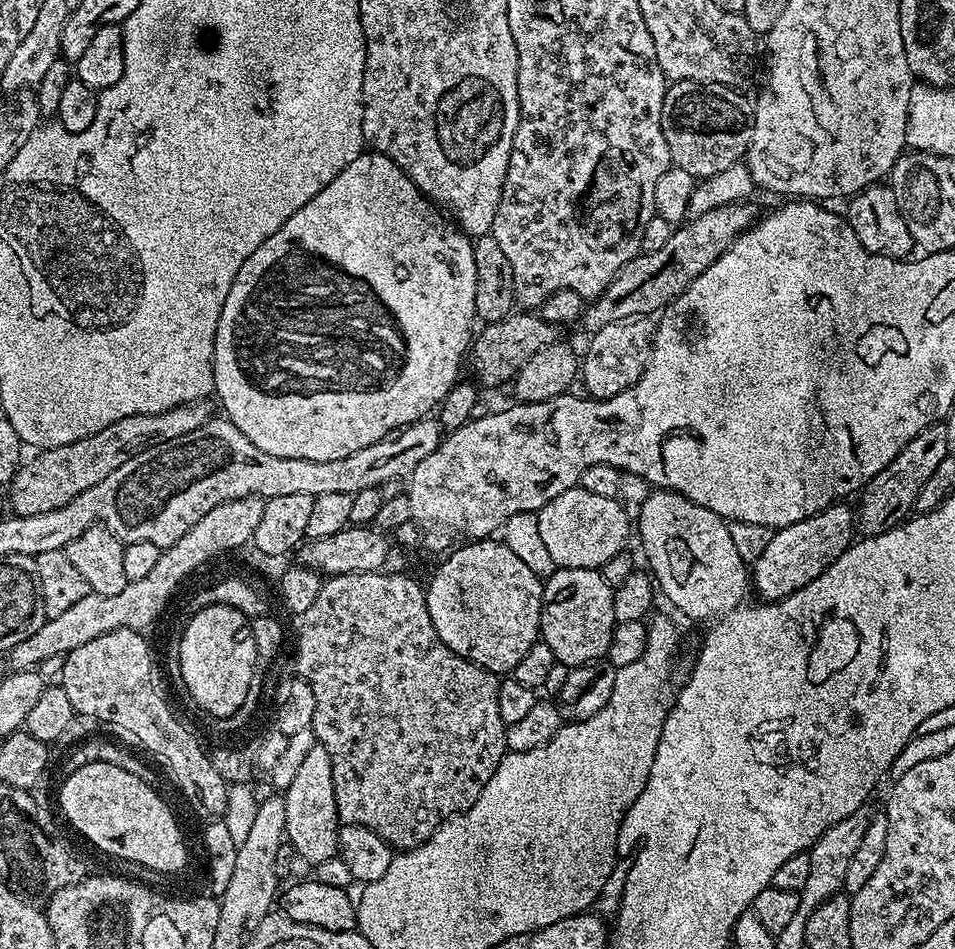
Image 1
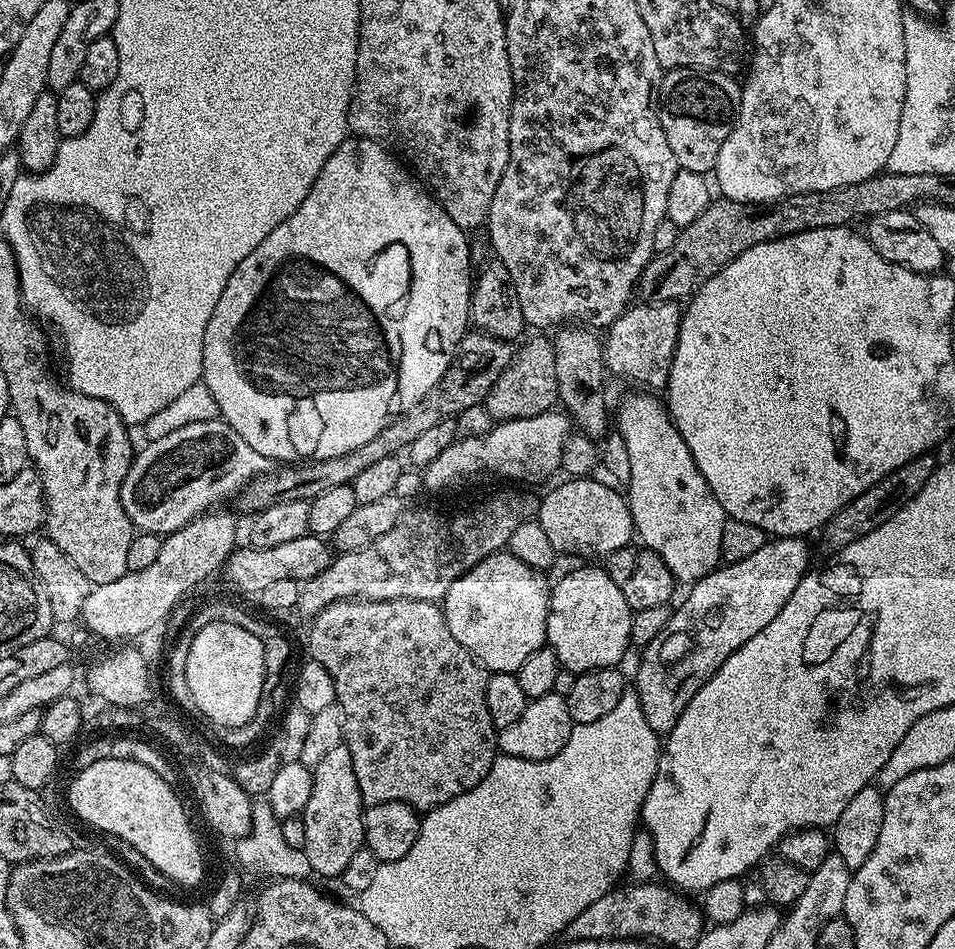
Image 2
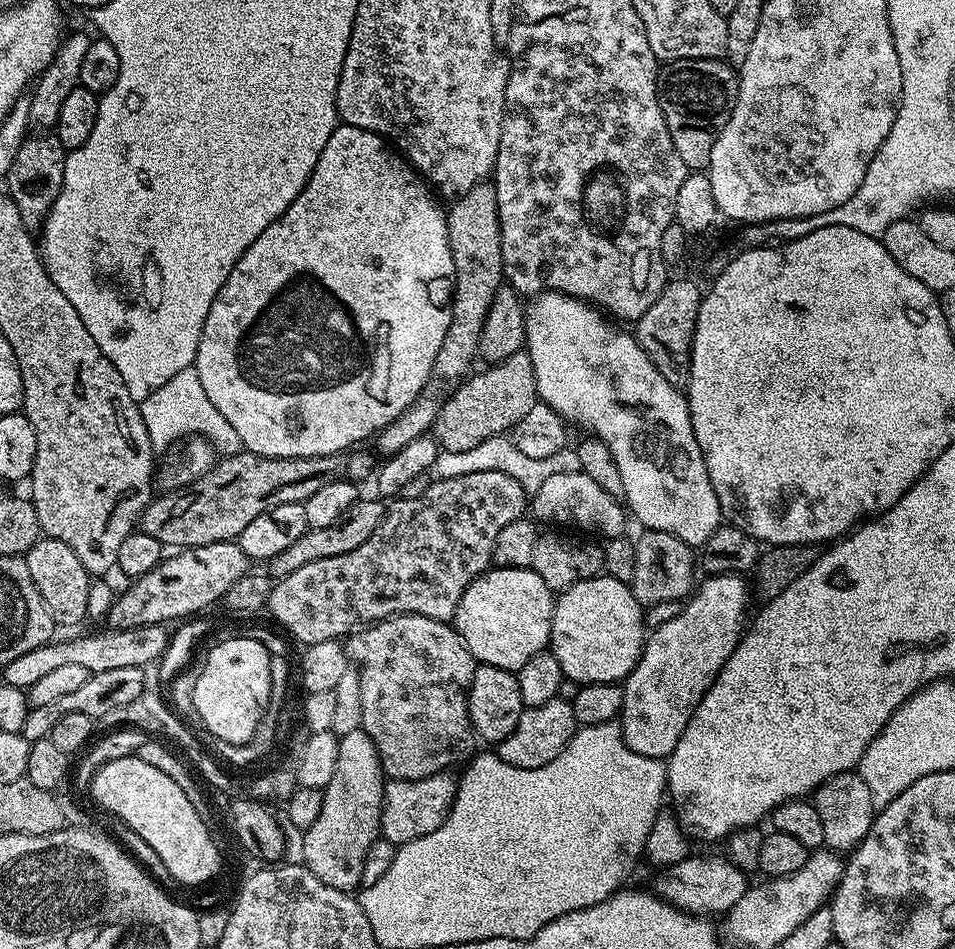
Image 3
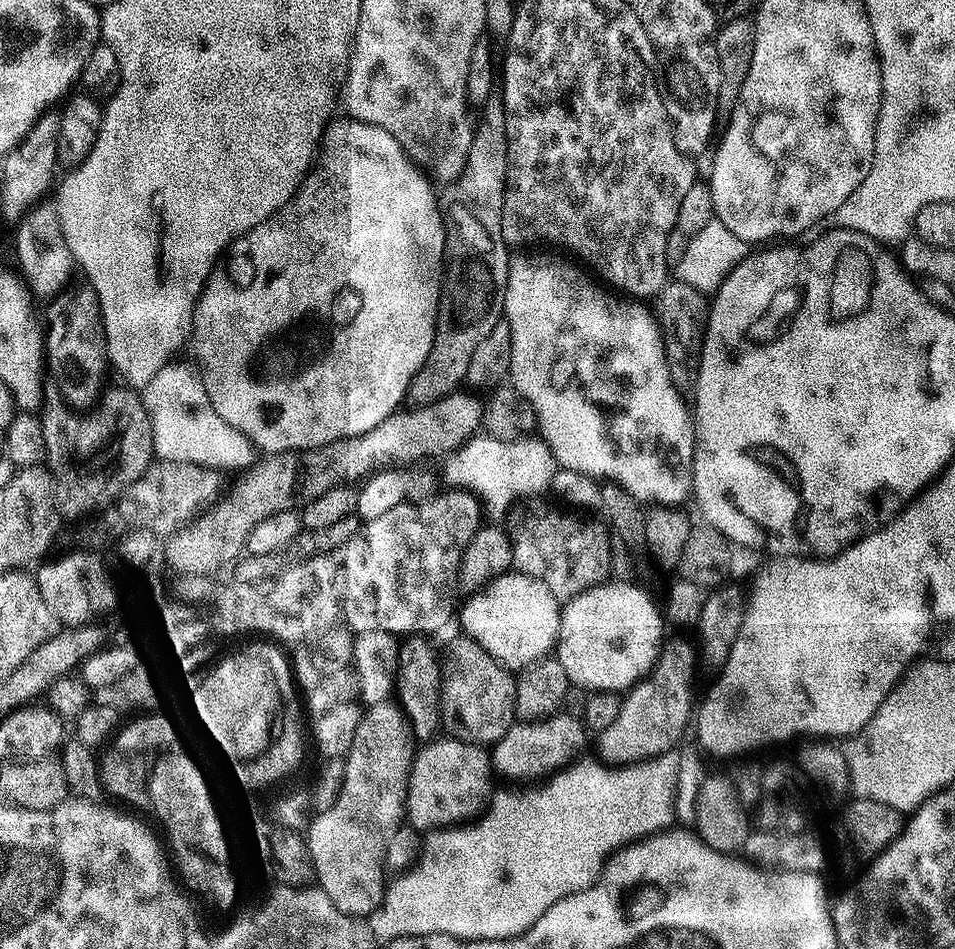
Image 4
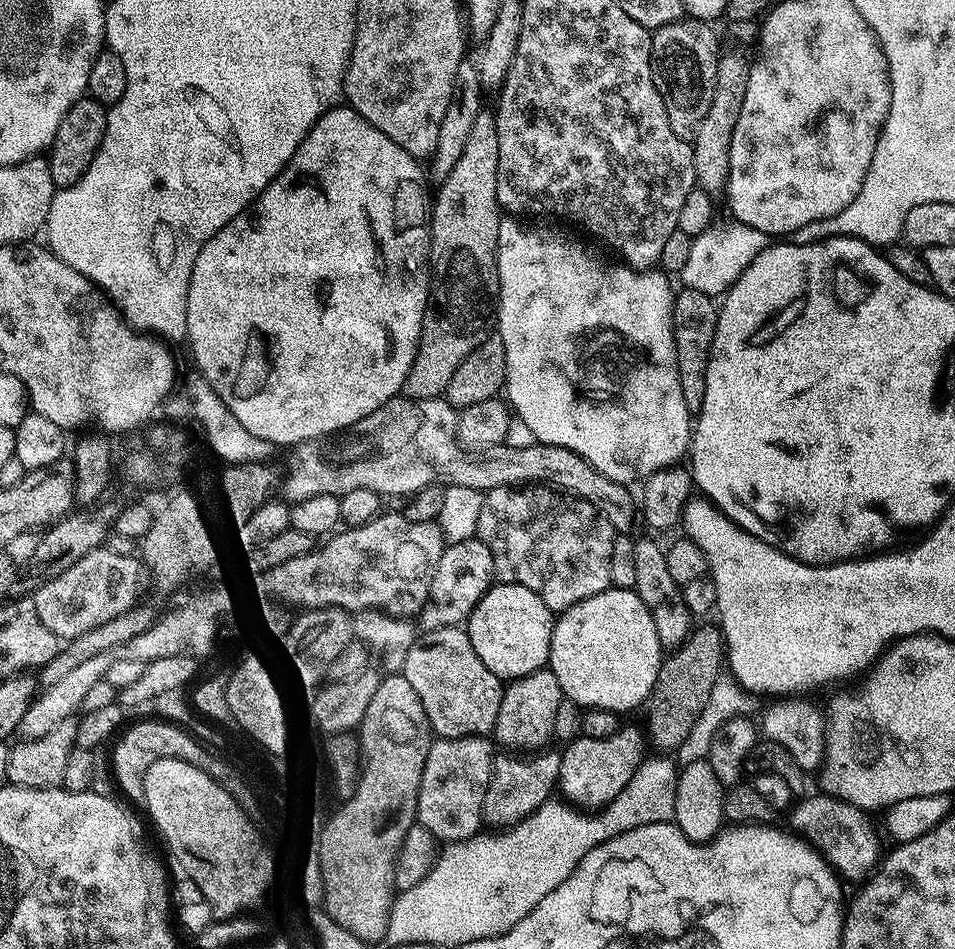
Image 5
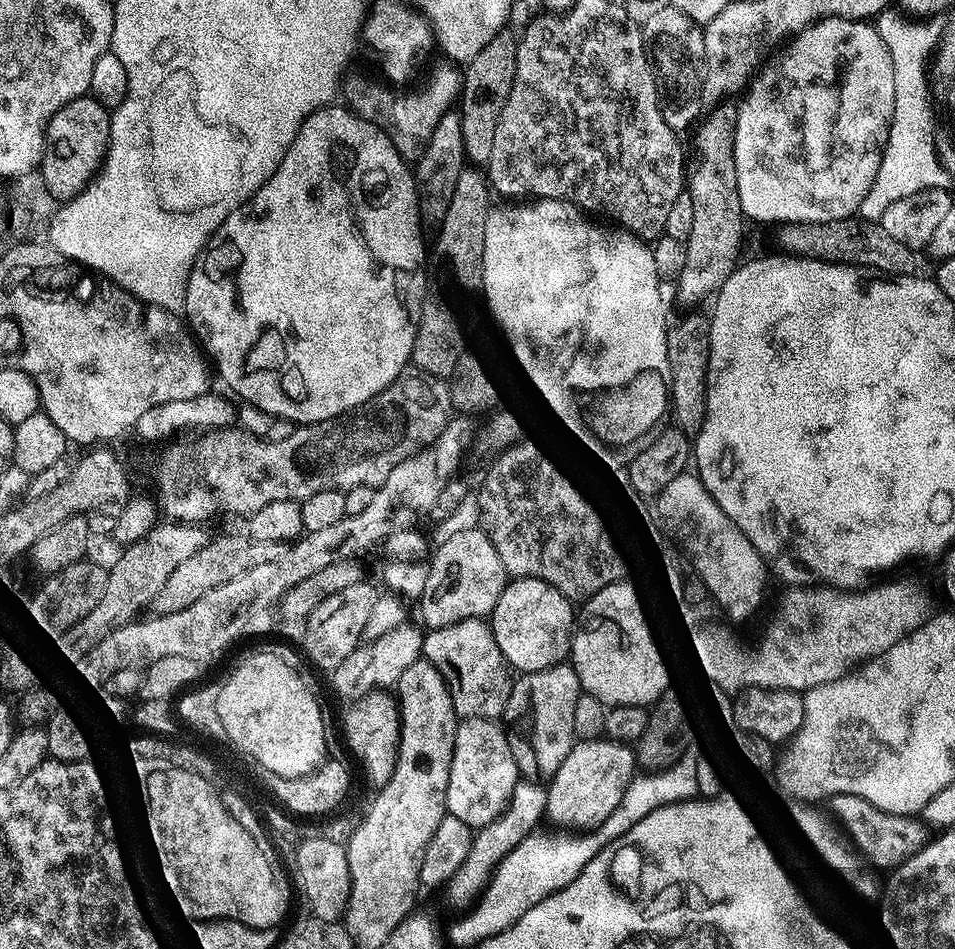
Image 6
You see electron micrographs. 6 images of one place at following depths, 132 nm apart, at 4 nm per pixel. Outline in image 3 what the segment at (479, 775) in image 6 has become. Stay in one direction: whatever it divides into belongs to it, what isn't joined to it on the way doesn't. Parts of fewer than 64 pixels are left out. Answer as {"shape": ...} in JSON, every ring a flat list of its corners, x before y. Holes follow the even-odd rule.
{"shape":[[451,771,439,772,421,780,388,780,380,811,381,837,399,846,438,830,452,808,457,783,457,777]]}

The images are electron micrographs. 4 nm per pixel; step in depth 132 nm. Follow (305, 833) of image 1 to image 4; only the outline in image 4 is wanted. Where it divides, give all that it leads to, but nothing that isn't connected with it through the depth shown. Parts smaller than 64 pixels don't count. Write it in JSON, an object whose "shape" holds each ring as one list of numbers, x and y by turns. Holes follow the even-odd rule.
{"shape":[[386,699,363,709,358,728,354,733,352,748,345,759,345,780,337,801,325,812,318,812,306,829,308,856,314,876,320,880,318,887,327,894,330,902,346,914,368,918,384,900,386,887,386,846,390,838,402,827,406,816,408,775,412,773,414,759,414,732,399,703]]}

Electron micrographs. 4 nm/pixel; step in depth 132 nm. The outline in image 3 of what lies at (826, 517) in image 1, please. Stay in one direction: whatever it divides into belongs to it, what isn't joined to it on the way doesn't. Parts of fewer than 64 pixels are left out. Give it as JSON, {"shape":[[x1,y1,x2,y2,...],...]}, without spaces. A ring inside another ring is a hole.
{"shape":[[740,574,709,575,704,579,708,580,701,584,699,581,698,587,687,597,676,618,651,629,634,670,623,681,624,701,618,723,624,735,625,746,634,750,634,754,655,760,664,760,672,755,674,746,678,746,678,738,682,738,682,730,686,730,686,722,690,722,698,702,702,702,706,690,710,690,722,666,726,666,726,662,735,657,740,638,746,631,746,621,749,619,748,592,750,596,750,584,744,581,747,579]]}

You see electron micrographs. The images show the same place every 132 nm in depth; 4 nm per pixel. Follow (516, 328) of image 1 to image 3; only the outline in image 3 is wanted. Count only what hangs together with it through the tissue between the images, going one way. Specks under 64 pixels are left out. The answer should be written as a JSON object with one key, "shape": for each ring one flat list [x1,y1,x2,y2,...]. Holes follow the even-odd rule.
{"shape":[[241,450,235,456,224,456,217,461,202,478,198,478,187,488,177,491,175,495,160,494,156,501,138,516,139,531,156,538,162,545,172,550,197,548,223,540,235,541,243,528,258,514,270,510,274,506,287,504,303,504,305,498,314,494,318,486,326,486,326,482,337,479,336,456,307,456,306,458,274,458,259,456,247,450]]}

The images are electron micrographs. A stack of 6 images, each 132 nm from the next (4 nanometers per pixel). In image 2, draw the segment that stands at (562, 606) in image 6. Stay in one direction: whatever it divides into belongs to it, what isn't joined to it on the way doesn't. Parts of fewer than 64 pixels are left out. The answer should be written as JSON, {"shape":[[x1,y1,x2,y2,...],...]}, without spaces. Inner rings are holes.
{"shape":[[507,550,495,552,487,556,478,566,474,566,469,572,464,572,450,586,450,590,444,596,442,607,446,626,450,626,450,634,466,646,466,650,484,665,489,673,511,672,515,673,534,654,534,650,545,647,548,639,548,598,550,595,550,580,543,572,526,566,518,558,514,558]]}

